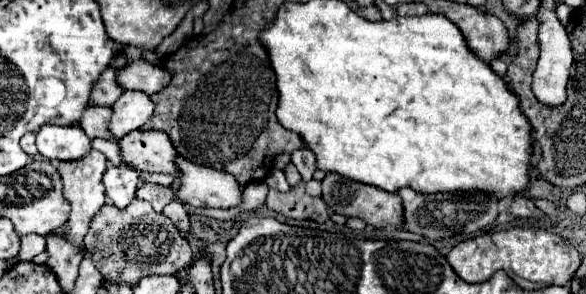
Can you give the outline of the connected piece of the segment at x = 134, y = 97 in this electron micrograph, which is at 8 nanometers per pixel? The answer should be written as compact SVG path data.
M124 91L112 105L112 117L108 121L108 131L116 141L134 129L140 129L152 115L152 99L140 95L140 91Z

